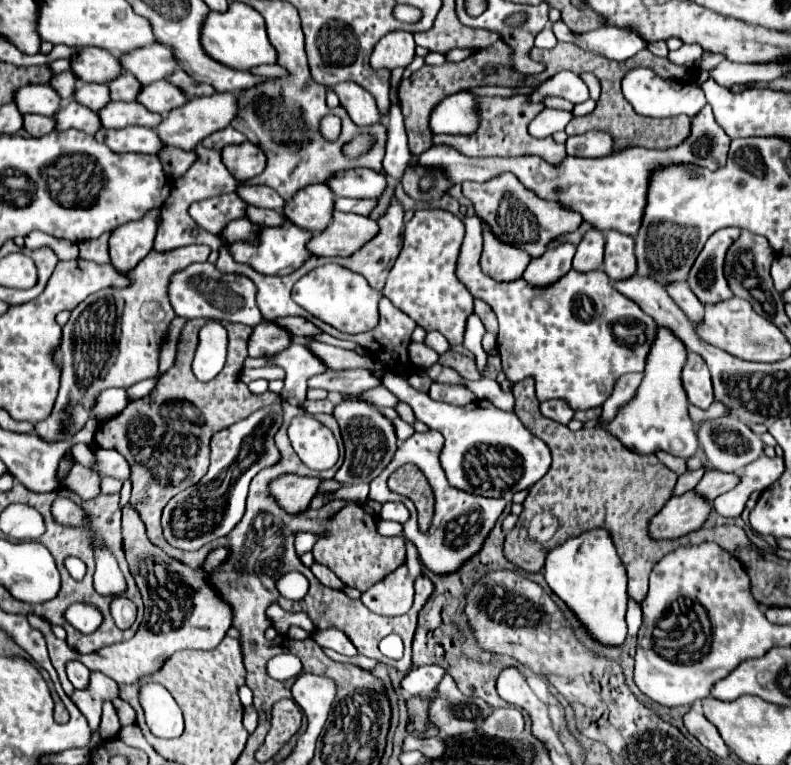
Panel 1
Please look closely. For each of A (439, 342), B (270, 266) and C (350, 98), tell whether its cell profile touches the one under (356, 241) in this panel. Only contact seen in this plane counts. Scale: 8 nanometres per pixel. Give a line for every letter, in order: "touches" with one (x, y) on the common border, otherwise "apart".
A: apart
B: touches (308, 247)
C: apart

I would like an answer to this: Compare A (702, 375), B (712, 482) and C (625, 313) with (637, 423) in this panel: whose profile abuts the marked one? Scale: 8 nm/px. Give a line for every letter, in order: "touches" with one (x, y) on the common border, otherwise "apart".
A: touches (681, 378)
B: apart
C: touches (649, 349)

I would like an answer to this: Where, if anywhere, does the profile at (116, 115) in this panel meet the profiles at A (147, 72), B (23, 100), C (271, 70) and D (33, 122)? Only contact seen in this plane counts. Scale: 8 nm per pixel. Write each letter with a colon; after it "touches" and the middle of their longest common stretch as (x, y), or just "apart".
A: apart
B: apart
C: apart
D: apart

